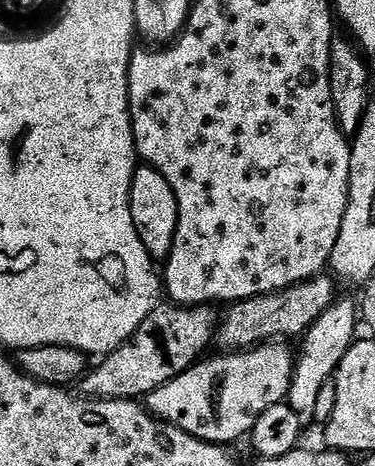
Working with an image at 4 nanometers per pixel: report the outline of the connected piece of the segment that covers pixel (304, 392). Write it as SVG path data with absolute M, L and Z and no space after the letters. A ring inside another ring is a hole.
M340 297L330 309L326 309L326 313L322 313L322 317L318 317L318 321L314 321L310 330L304 332L302 336L304 344L300 347L300 355L298 351L294 359L292 384L286 400L288 407L294 409L294 413L298 413L300 424L308 425L313 422L318 392L322 389L322 385L333 382L336 367L342 361L342 357L346 357L346 353L352 348L357 338L356 323L358 327L357 300Z

